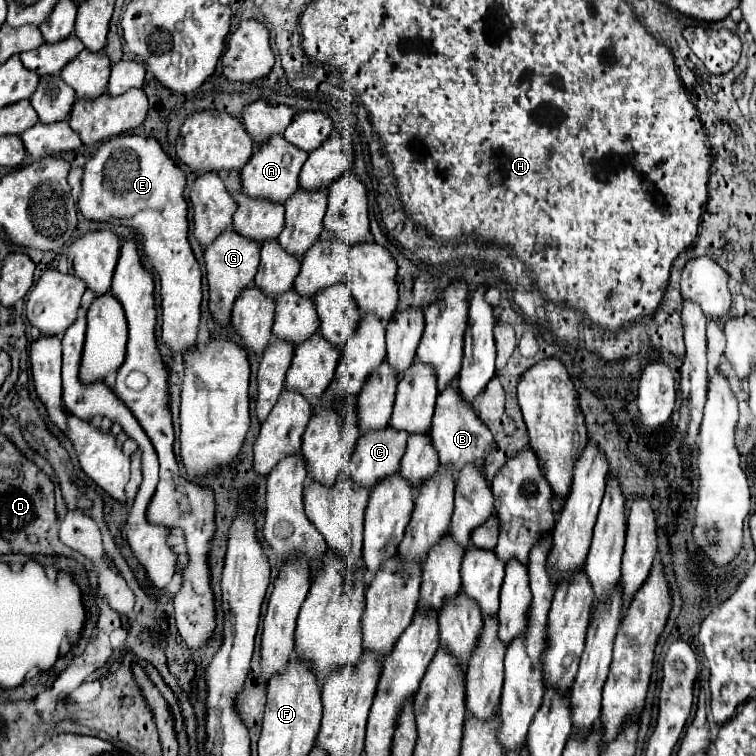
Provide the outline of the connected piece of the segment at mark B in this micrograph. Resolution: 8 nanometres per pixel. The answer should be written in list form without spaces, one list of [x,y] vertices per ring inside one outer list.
[[[452,383],[444,391],[440,391],[440,395],[436,399],[436,411],[434,411],[434,417],[432,417],[430,435],[432,435],[434,447],[438,449],[440,463],[452,465],[456,471],[460,471],[466,463],[484,461],[486,459],[486,447],[492,445],[490,429],[480,421],[474,407],[464,401],[456,383]]]

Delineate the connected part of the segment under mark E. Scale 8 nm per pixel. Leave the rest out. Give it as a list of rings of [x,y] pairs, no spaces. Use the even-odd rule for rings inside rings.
[[[116,135],[106,141],[102,141],[94,155],[84,165],[84,177],[80,185],[80,199],[78,207],[84,213],[84,217],[92,219],[106,219],[122,225],[132,225],[134,235],[142,241],[144,253],[152,267],[158,271],[162,289],[162,339],[174,351],[174,357],[182,359],[184,353],[196,343],[198,337],[198,323],[200,323],[200,301],[202,301],[202,273],[200,265],[194,259],[194,253],[188,243],[188,203],[184,199],[184,187],[186,187],[186,175],[176,165],[174,159],[168,157],[168,153],[160,147],[160,143],[154,137],[144,135]]]

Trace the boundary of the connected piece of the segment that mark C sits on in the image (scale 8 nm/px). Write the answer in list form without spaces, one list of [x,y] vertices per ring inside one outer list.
[[[384,427],[382,431],[364,433],[348,463],[348,473],[362,487],[374,487],[382,477],[398,471],[406,449],[406,431]]]

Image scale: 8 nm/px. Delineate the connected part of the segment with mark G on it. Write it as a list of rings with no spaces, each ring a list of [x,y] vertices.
[[[226,229],[210,245],[204,247],[204,263],[206,263],[208,285],[210,285],[210,311],[214,319],[222,323],[222,327],[228,327],[234,299],[248,283],[254,281],[260,263],[260,245],[258,241],[236,233],[234,229]]]

